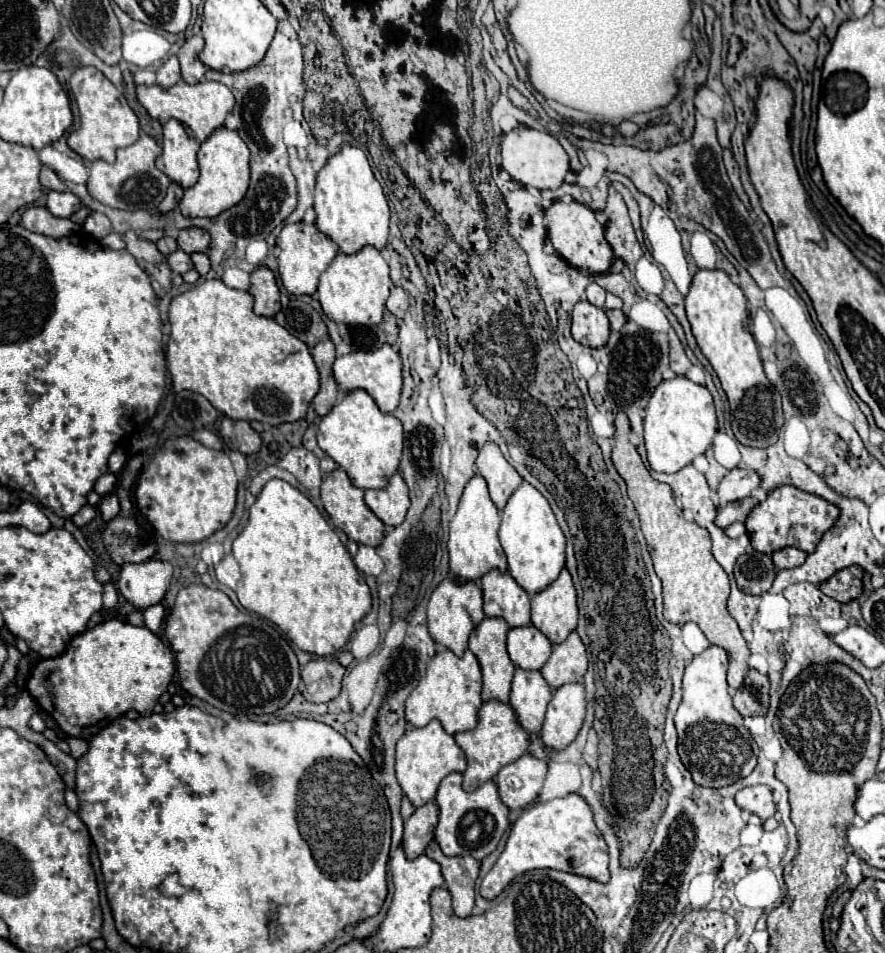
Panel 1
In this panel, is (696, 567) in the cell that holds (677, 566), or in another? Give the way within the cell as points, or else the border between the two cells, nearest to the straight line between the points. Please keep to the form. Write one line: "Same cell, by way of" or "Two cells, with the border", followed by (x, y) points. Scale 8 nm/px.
Same cell, by way of (687, 567)

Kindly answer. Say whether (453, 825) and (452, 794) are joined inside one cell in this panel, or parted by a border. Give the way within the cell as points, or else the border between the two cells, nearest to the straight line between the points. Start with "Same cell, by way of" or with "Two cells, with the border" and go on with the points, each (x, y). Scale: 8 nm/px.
Same cell, by way of (460, 805)

